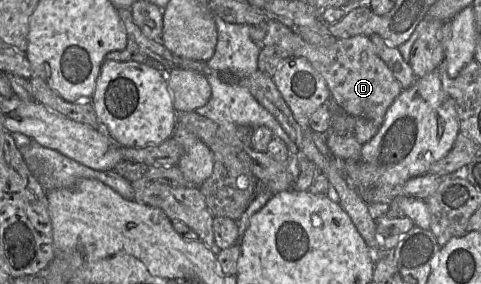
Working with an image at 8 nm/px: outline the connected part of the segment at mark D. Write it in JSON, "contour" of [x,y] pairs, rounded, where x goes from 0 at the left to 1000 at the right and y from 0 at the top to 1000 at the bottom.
{"contour":[[[557,70],[522,88],[520,130],[538,169],[578,162],[601,187],[601,204],[634,204],[672,271],[688,345],[713,391],[738,415],[759,415],[786,447],[794,437],[807,380],[838,317],[805,229],[786,201],[765,127],[740,123],[696,137],[682,162],[653,162],[632,144],[601,95]]]}

